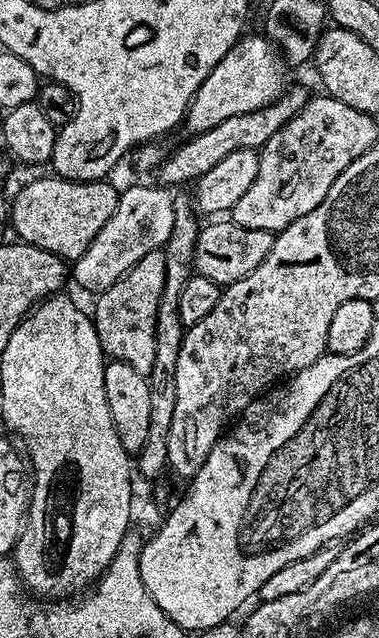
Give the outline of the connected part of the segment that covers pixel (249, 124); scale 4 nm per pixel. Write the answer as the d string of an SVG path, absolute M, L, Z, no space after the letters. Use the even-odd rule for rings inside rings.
M290 85L274 102L268 102L263 108L255 112L243 112L243 116L230 116L228 120L223 120L223 124L215 124L215 128L207 128L207 132L195 134L187 138L174 154L170 153L159 167L160 181L169 188L181 188L184 182L196 183L198 178L202 178L223 156L231 156L231 152L236 150L256 150L260 151L266 140L275 136L287 120L291 120L299 113L309 101L311 94L301 86Z

